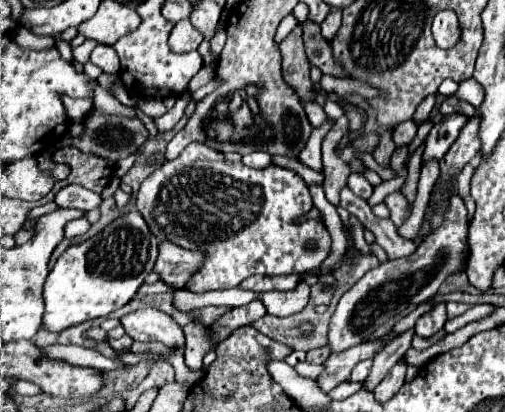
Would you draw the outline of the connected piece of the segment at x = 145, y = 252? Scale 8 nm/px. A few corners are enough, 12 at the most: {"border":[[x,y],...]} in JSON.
{"border":[[133,209],[69,247],[43,287],[61,333],[129,303],[157,259]]}

